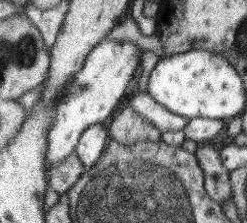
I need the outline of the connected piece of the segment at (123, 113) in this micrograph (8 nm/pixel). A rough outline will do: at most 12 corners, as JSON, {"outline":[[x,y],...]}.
{"outline":[[128,105],[106,125],[124,145],[161,140],[161,131]]}

